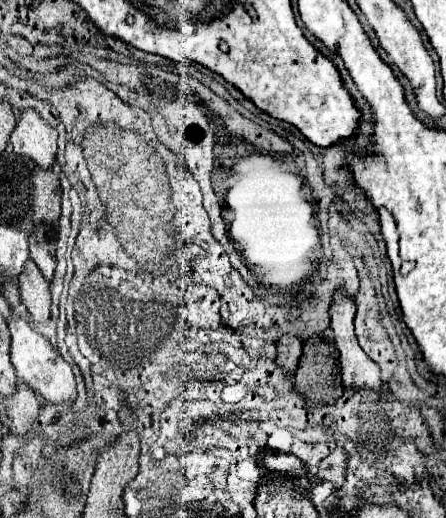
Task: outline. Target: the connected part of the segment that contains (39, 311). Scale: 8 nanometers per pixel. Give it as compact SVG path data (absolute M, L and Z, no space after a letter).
M29 259L23 267L23 273L19 275L19 293L21 301L31 313L33 321L47 321L49 319L49 307L51 307L51 289L49 283L39 273L39 267Z

